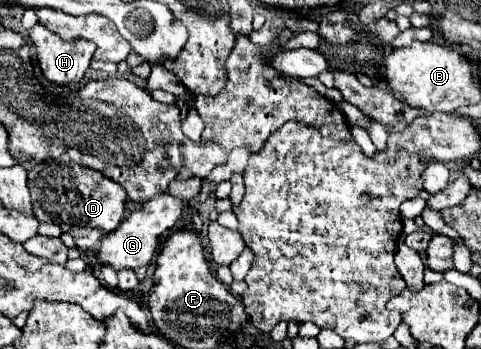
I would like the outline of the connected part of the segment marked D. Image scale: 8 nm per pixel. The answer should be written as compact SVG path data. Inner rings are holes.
M41 162L29 170L29 190L33 214L39 222L59 224L63 232L71 234L79 250L97 250L101 238L113 232L123 222L125 190L105 174L83 168L75 162Z

